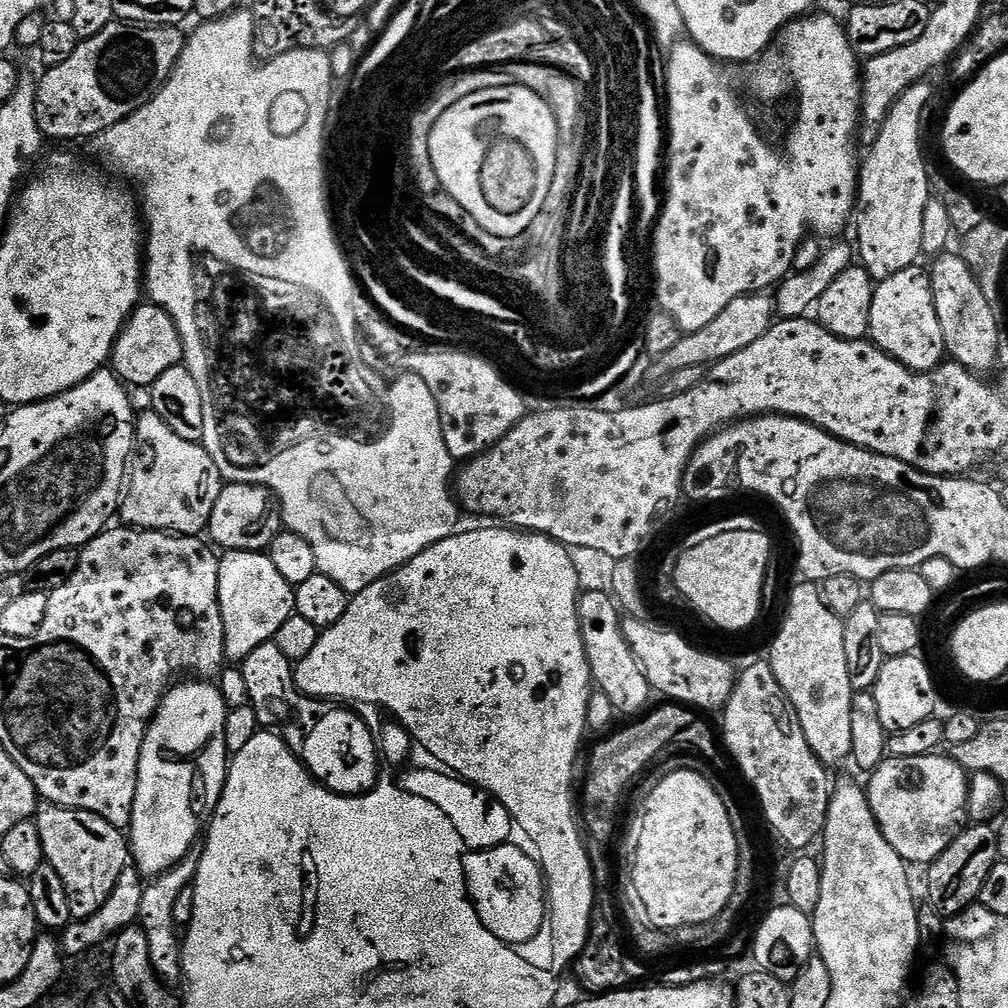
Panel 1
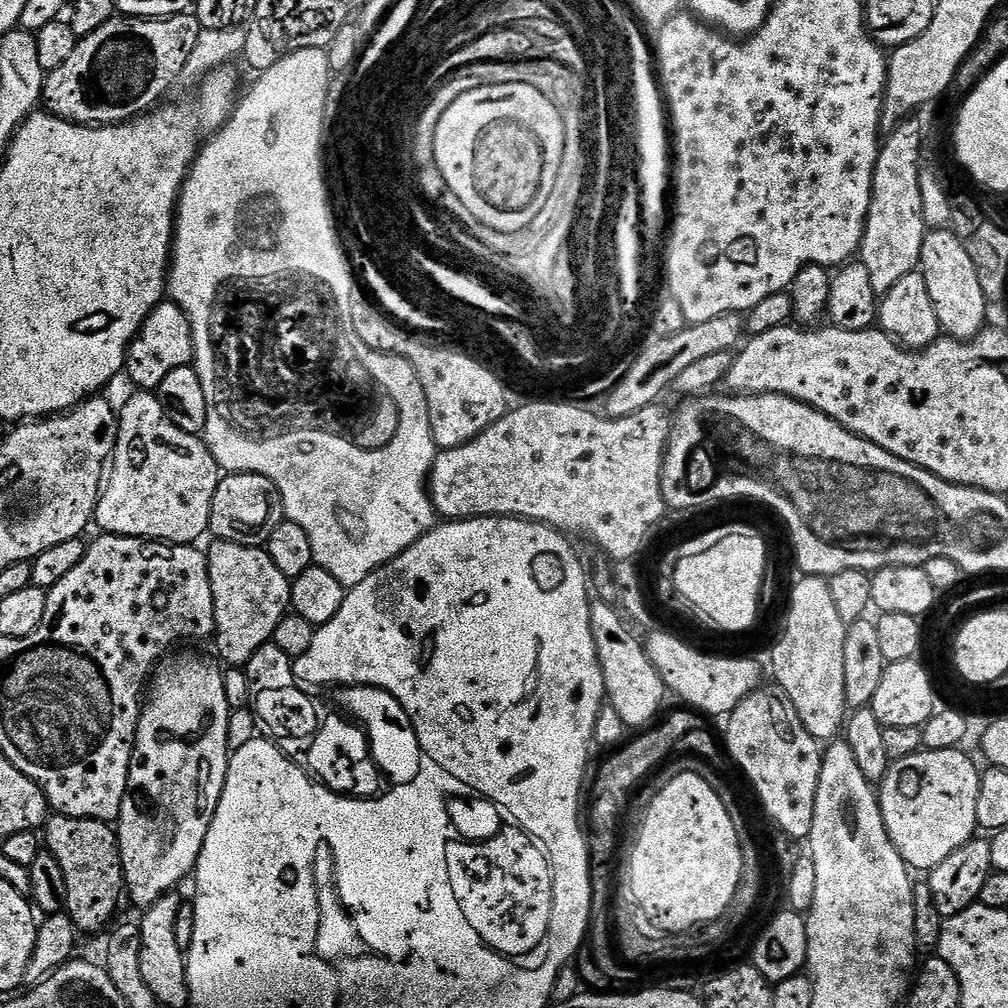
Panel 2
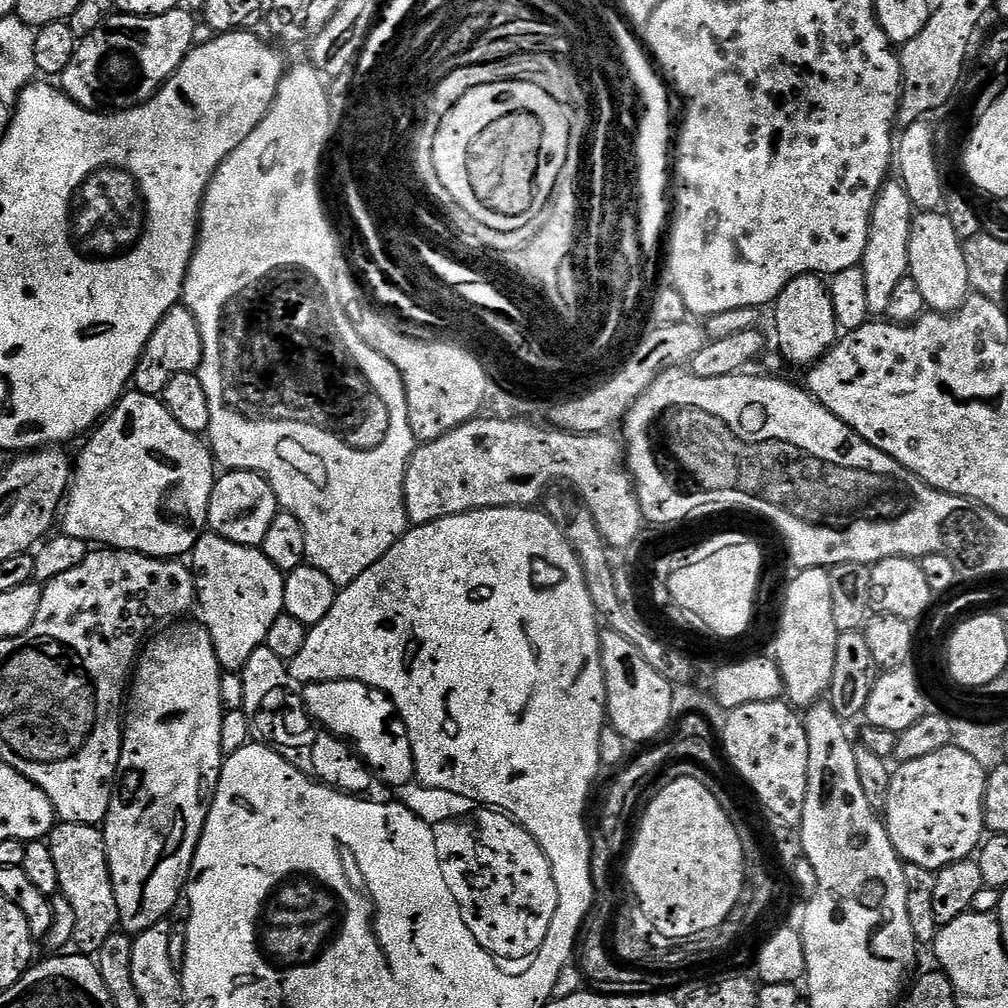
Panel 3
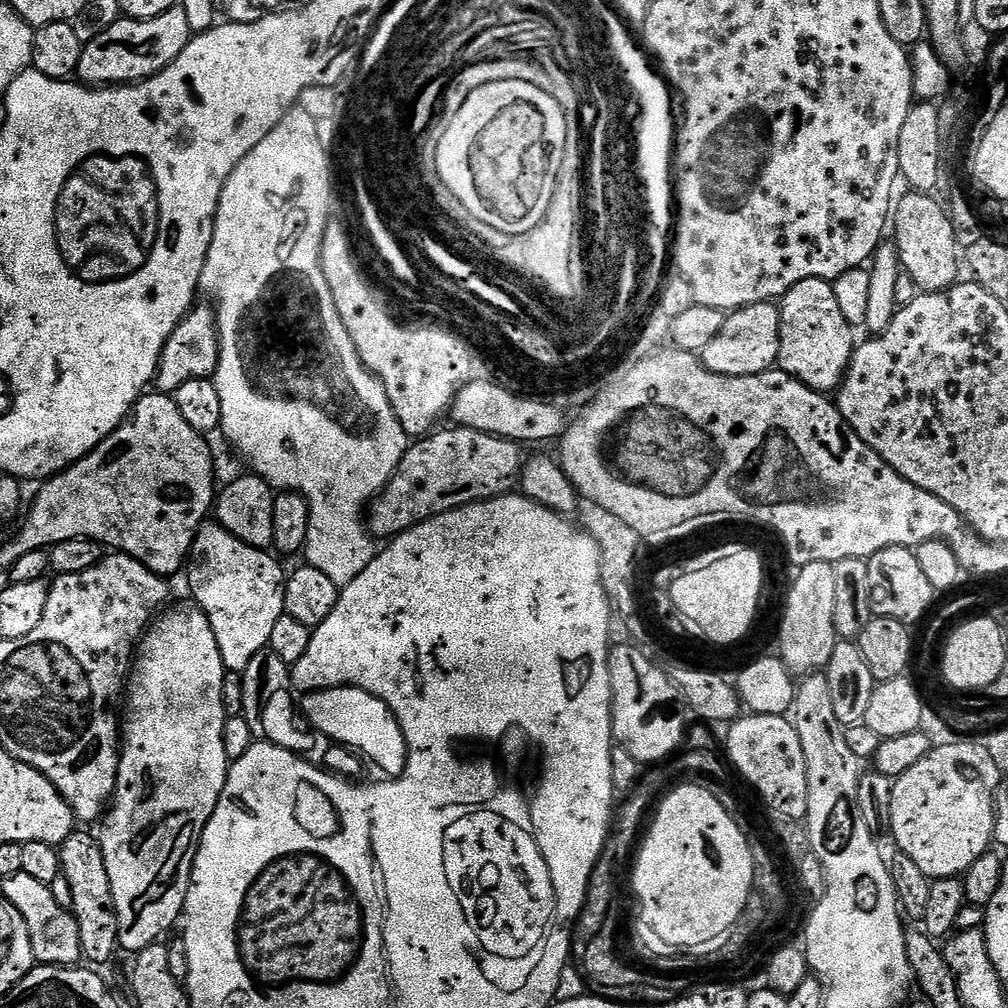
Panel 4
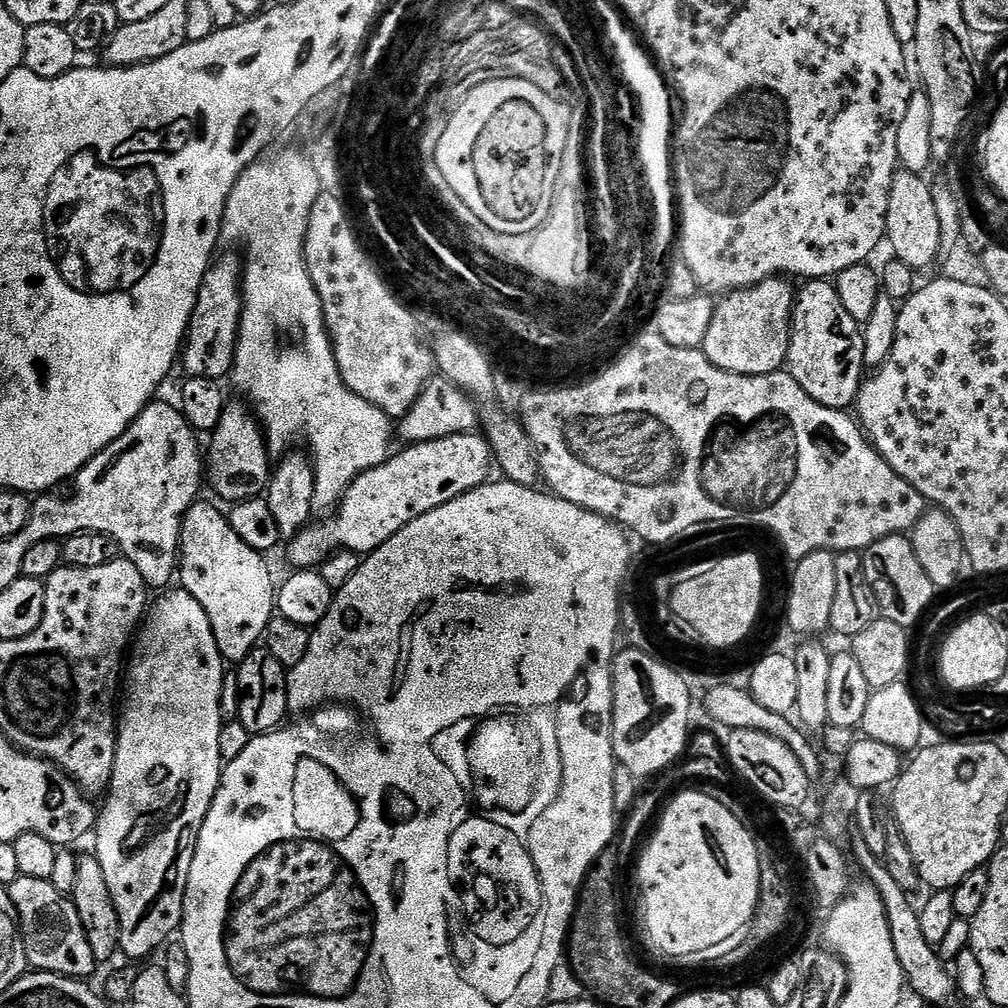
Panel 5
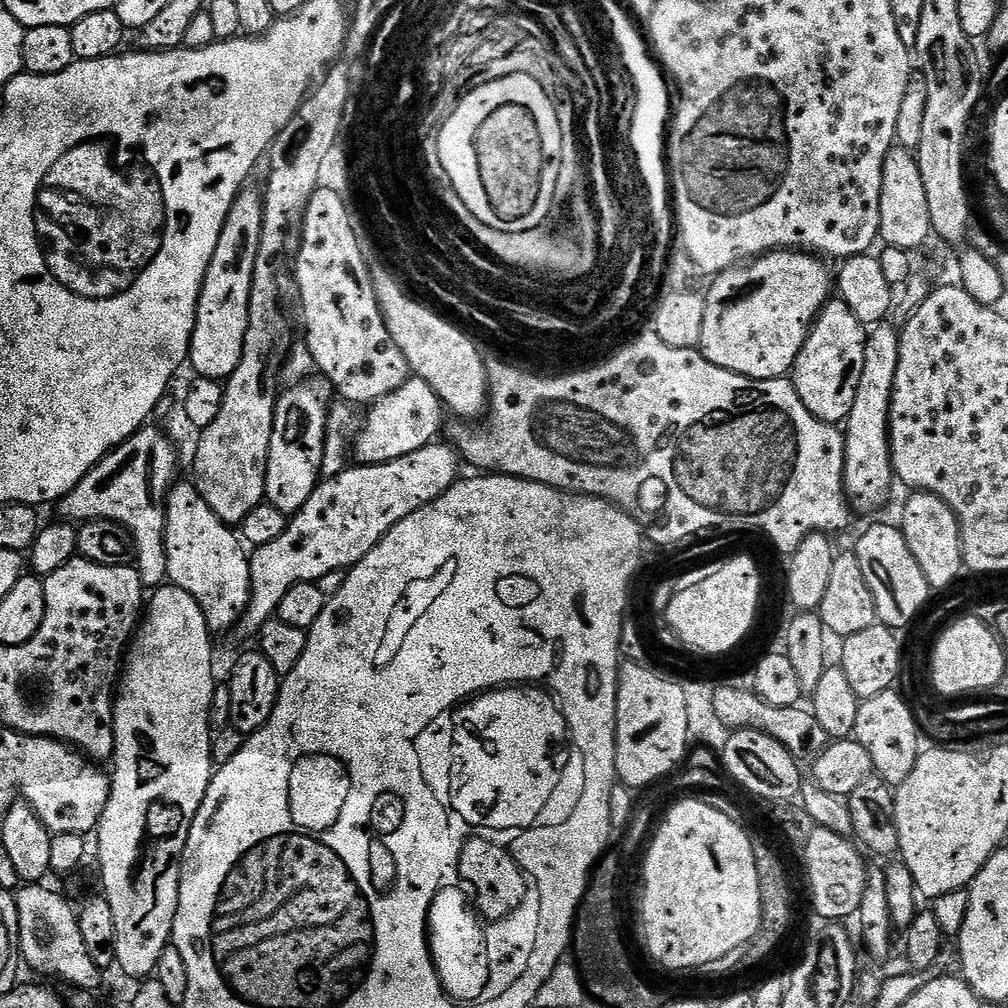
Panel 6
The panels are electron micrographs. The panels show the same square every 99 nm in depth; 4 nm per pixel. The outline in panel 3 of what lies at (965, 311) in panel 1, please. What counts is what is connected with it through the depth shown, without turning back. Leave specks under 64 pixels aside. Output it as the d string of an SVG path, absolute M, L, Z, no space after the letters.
M917 211L910 226L910 279L918 282L925 305L933 312L955 314L970 295L964 246L943 211Z

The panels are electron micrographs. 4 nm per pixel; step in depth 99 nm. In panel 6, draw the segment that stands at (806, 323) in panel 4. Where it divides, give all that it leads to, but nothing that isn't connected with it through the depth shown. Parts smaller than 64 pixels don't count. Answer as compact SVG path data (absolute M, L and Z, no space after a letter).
M839 298L829 299L812 323L790 373L794 390L798 390L798 398L802 398L802 406L806 406L814 418L837 426L847 421L854 406L854 394L858 394L858 381L866 362L867 341L866 326L850 314L850 306Z

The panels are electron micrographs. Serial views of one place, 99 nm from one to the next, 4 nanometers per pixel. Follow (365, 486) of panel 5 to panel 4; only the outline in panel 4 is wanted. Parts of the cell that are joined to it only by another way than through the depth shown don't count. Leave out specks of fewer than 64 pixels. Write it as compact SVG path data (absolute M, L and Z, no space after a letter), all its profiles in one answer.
M447 427L417 439L404 453L396 473L372 501L367 513L366 523L373 537L398 536L423 520L460 508L463 504L472 504L475 500L505 495L511 484L513 487L522 471L522 448L517 441L503 440L501 436L469 428Z

